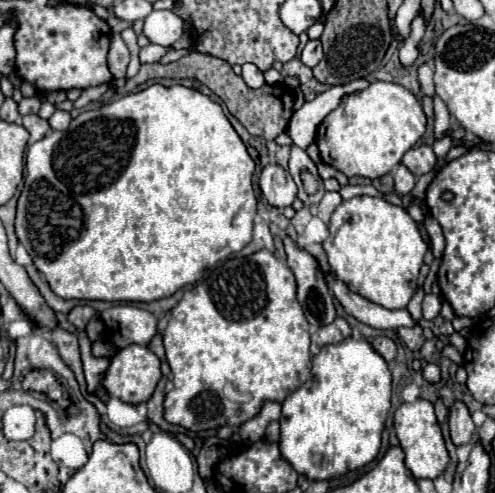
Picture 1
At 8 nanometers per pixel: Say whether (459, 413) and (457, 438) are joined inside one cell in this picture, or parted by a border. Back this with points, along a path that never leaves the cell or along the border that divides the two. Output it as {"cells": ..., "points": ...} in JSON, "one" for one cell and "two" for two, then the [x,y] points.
{"cells":"one","points":[[460,426]]}

